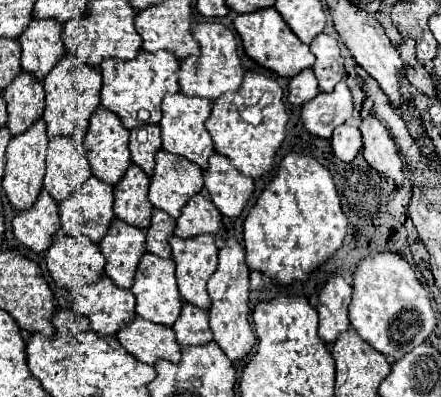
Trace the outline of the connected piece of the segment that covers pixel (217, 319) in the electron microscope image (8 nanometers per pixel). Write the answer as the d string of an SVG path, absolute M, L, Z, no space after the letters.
M229 237L219 251L219 265L207 283L207 293L211 297L209 327L213 339L231 361L241 361L253 351L257 339L249 325L249 269L245 265L245 251L235 237Z

